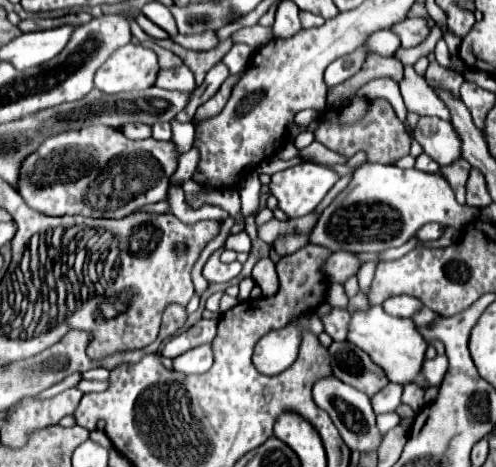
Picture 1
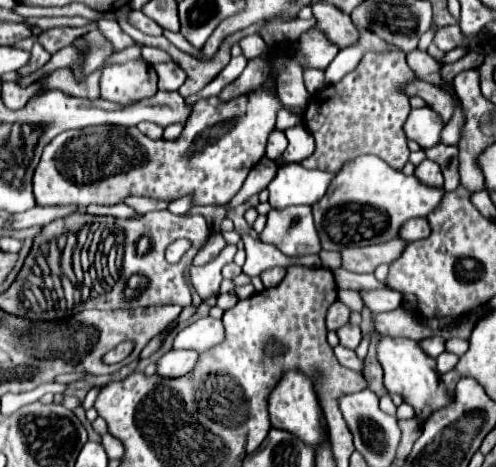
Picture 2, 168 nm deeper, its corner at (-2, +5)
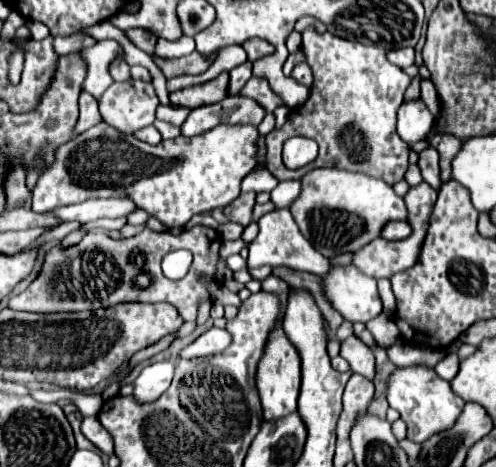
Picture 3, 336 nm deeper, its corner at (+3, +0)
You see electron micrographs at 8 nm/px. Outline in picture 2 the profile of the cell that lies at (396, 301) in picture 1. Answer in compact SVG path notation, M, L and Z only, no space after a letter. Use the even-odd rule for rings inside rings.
M361 289L359 291L361 299L363 299L363 305L371 309L371 313L381 313L381 311L391 311L391 309L397 309L401 307L401 293L393 291L393 289L371 289L371 291L365 291Z

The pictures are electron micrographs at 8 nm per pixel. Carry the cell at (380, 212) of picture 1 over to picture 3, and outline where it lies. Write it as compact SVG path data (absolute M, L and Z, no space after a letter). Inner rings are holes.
M316 168L308 172L302 178L302 192L296 202L292 202L290 212L300 228L300 232L312 242L312 246L324 254L326 258L332 258L336 254L356 252L368 242L380 238L380 230L392 222L392 220L408 220L408 208L404 204L404 198L394 192L392 186L388 186L380 178L372 178L370 174L350 172L350 170L336 170L336 168Z

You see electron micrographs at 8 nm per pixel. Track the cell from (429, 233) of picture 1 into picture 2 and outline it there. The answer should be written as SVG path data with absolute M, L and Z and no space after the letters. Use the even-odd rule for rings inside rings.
M409 219L405 221L405 225L401 225L399 237L405 241L417 241L417 239L425 239L429 235L429 223L427 219Z

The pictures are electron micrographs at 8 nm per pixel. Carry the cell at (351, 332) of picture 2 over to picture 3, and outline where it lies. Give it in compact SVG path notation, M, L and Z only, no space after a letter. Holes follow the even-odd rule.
M354 334L350 338L346 338L342 342L342 348L340 348L340 356L344 356L350 364L350 368L356 372L356 374L362 374L366 378L374 378L374 354L372 350L362 342L358 340Z

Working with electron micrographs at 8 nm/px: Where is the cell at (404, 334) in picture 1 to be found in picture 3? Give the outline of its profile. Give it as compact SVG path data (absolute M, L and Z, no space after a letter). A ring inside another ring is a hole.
M428 366L396 368L386 380L386 398L390 406L400 412L400 418L408 426L408 438L412 438L414 442L424 442L432 434L450 428L464 406L464 400L454 394L450 383L438 378Z

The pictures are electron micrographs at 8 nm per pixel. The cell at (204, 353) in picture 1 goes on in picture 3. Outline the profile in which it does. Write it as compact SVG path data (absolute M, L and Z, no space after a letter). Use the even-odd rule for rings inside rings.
M162 360L146 366L140 372L140 376L134 380L134 398L140 402L152 402L160 398L172 382L174 368L176 364L170 360Z

